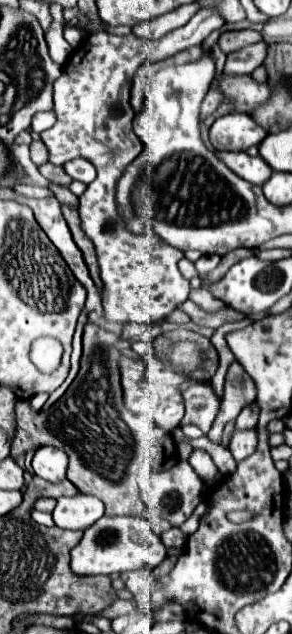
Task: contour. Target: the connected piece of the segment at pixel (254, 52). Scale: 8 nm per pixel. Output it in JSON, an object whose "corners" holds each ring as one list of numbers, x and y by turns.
{"corners":[[256,42,254,46,246,46,242,52,234,52,228,56,224,72,226,74,250,74,254,72,266,58,268,44]]}

